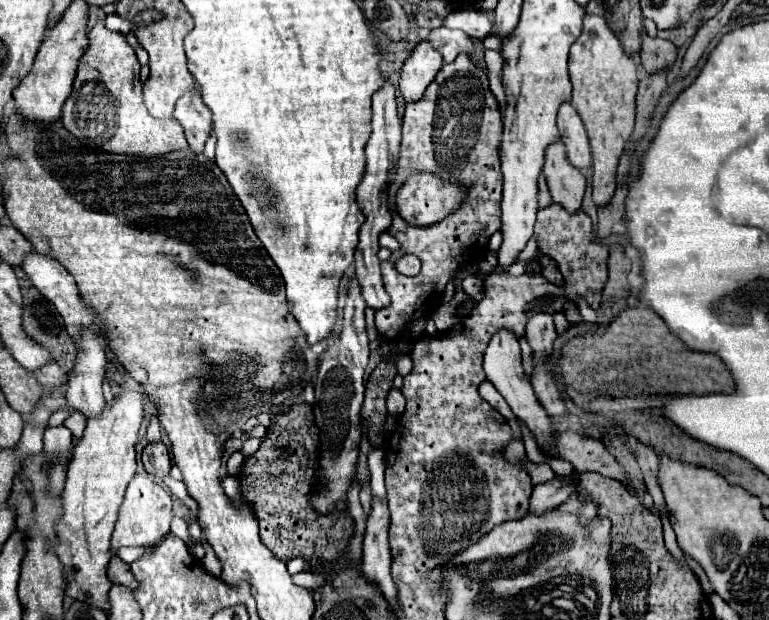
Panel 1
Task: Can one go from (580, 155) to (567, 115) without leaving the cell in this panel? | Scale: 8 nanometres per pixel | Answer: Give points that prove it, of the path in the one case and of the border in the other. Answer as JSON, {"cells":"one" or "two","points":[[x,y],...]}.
{"cells":"one","points":[[581,153]]}

